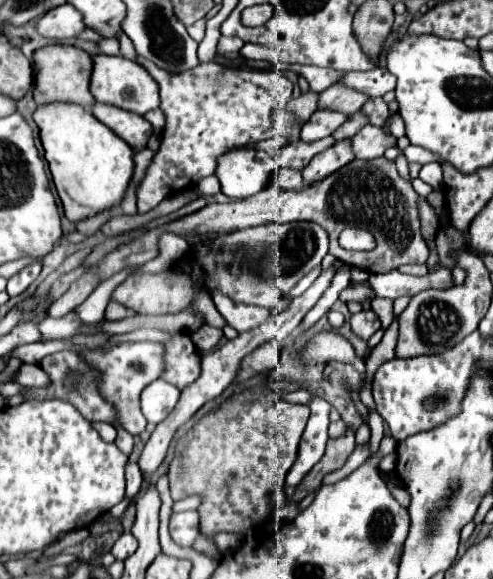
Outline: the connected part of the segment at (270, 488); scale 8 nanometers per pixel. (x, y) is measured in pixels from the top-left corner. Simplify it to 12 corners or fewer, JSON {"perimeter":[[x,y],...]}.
{"perimeter":[[231,397],[177,443],[173,501],[203,495],[193,549],[283,507],[307,405]]}

